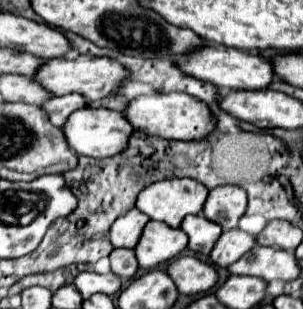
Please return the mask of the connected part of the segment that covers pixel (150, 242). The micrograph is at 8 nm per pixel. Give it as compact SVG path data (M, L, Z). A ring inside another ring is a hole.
M149 221L135 247L139 267L149 271L161 263L175 259L187 247L183 229L173 229L161 221Z

